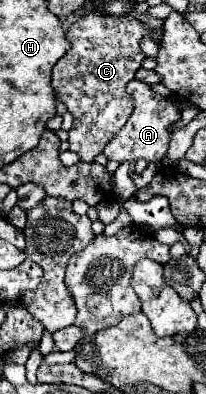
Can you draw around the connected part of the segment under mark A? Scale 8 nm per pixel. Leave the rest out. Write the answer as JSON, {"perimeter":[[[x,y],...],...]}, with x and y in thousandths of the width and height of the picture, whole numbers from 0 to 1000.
{"perimeter":[[[636,203],[617,213],[617,234],[655,254],[655,279],[646,279],[636,299],[617,305],[617,315],[510,371],[500,391],[529,406],[558,406],[558,411],[607,411],[607,406],[655,411],[675,401],[704,401],[714,411],[772,411],[801,396],[811,376],[820,376],[820,355],[830,355],[820,325],[859,305],[879,305],[879,284],[820,249],[772,244],[762,234],[733,228],[733,218],[714,218],[714,213],[675,208],[675,203]]]}

